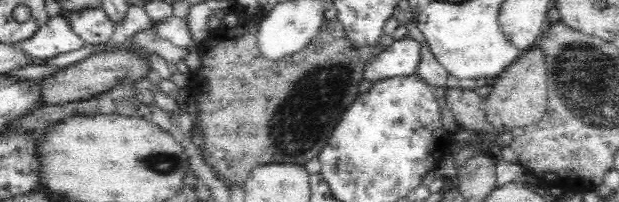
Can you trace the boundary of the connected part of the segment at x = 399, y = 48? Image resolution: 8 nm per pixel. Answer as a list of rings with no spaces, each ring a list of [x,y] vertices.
[[[413,38],[396,40],[367,64],[370,84],[396,77],[415,77],[421,61],[421,44]]]

